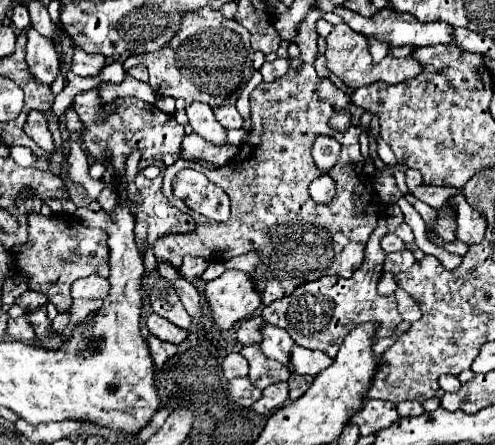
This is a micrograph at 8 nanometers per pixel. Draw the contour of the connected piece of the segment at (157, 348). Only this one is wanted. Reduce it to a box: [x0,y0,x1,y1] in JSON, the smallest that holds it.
[148,336,178,368]

